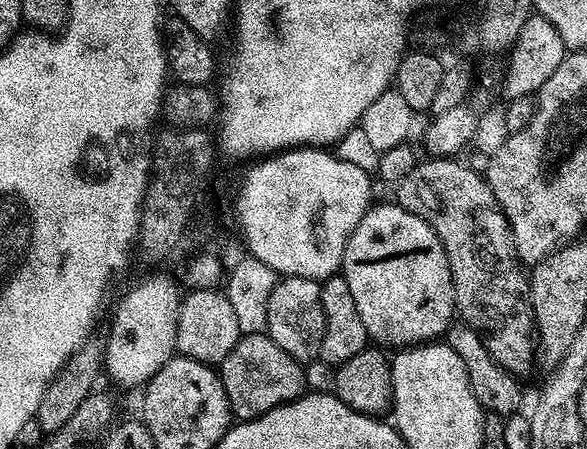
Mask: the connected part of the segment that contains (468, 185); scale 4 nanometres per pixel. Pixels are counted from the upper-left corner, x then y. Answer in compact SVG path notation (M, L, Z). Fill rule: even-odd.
M438 157L435 159L421 160L414 166L408 175L401 181L397 181L394 185L396 190L396 197L394 197L395 204L401 205L406 211L410 211L414 215L418 215L418 219L422 219L426 223L430 223L430 227L438 235L438 239L442 243L442 247L448 256L448 266L450 267L450 275L452 282L456 288L456 312L459 320L463 324L470 326L479 337L486 343L486 351L490 351L490 355L499 365L506 367L511 373L517 375L524 375L524 372L532 365L532 356L537 356L538 345L534 340L534 330L536 327L536 320L532 314L532 290L530 288L529 278L526 273L523 273L521 262L516 256L516 242L512 239L512 231L508 227L508 220L504 218L504 212L500 209L500 204L494 199L494 195L490 191L487 180L483 176L480 177L468 165L463 165L462 162L456 161L460 159L449 159L447 157Z

